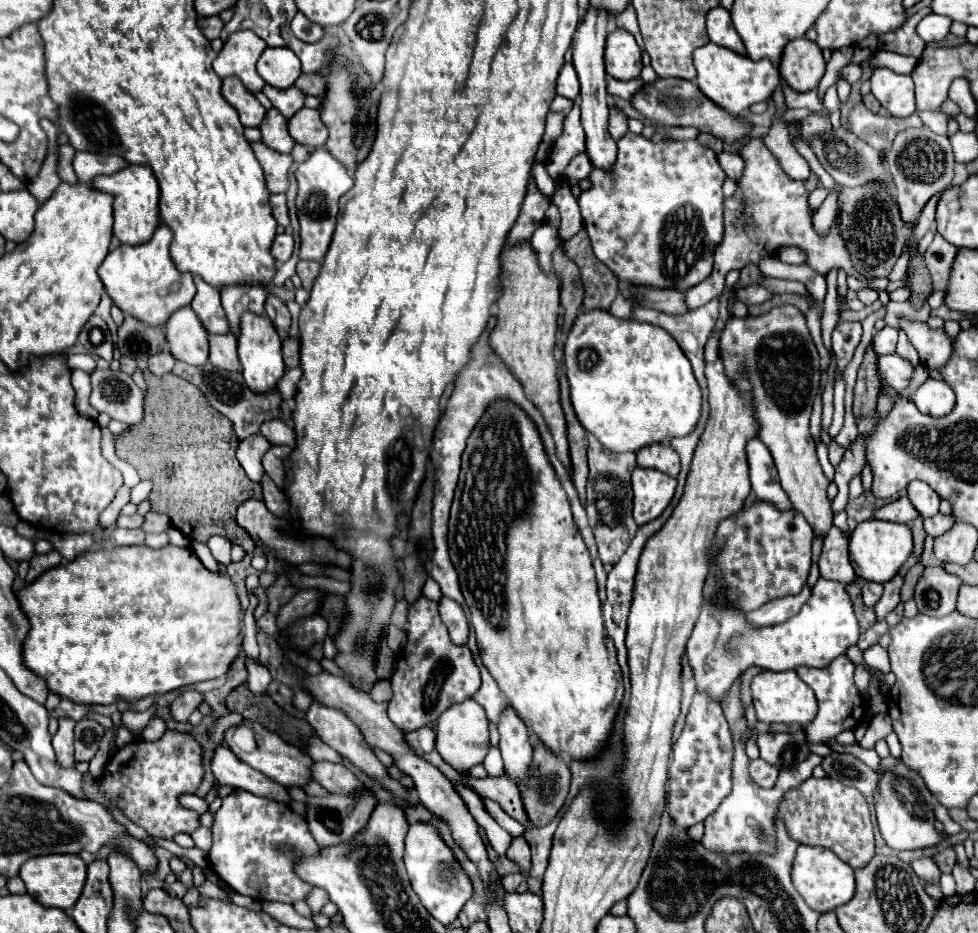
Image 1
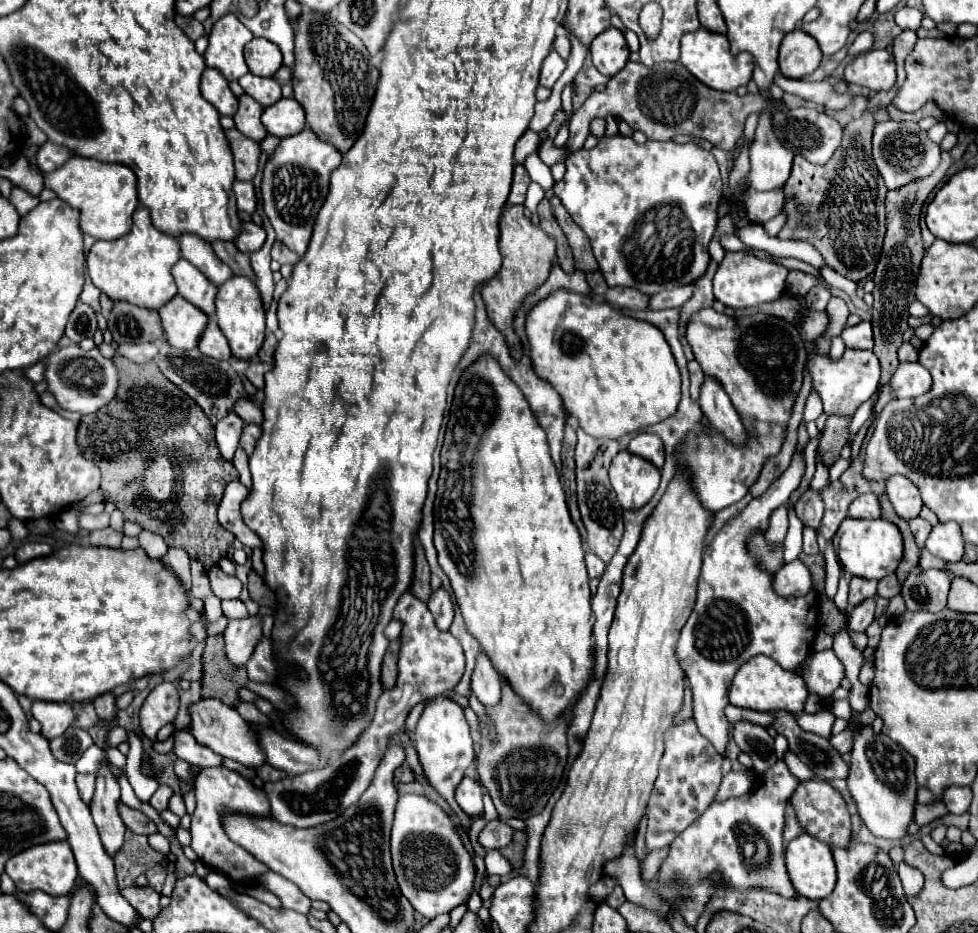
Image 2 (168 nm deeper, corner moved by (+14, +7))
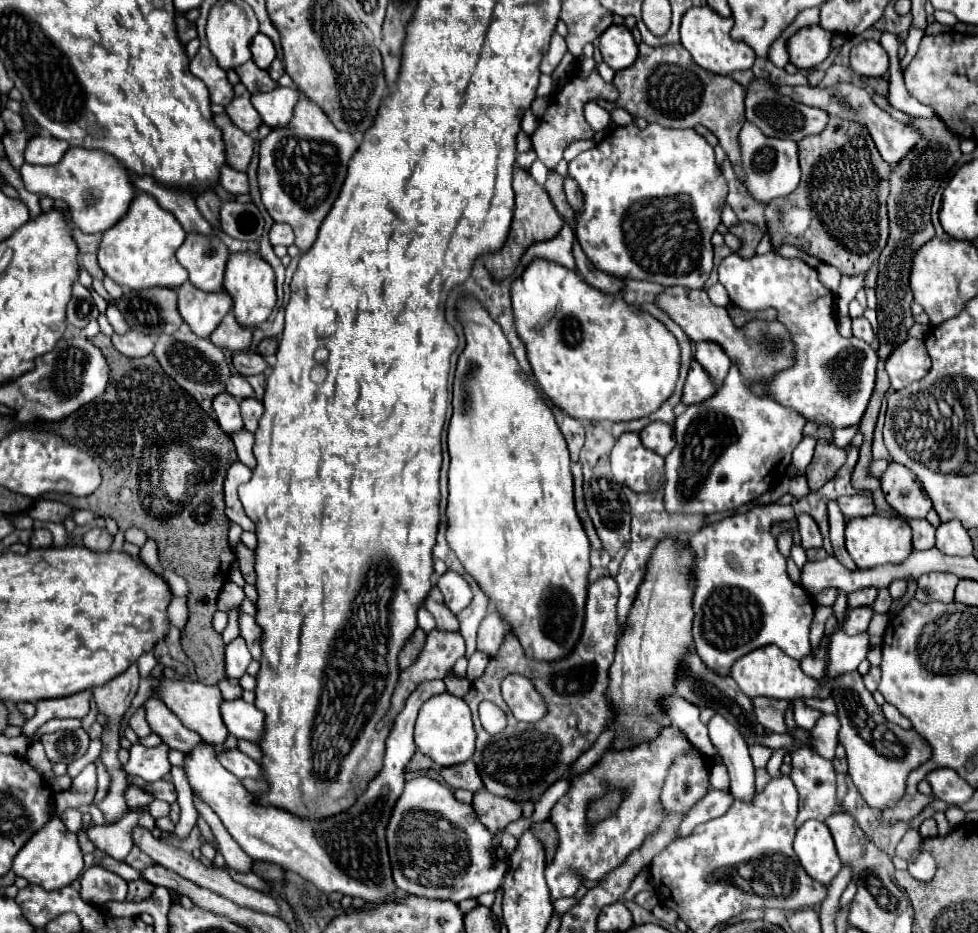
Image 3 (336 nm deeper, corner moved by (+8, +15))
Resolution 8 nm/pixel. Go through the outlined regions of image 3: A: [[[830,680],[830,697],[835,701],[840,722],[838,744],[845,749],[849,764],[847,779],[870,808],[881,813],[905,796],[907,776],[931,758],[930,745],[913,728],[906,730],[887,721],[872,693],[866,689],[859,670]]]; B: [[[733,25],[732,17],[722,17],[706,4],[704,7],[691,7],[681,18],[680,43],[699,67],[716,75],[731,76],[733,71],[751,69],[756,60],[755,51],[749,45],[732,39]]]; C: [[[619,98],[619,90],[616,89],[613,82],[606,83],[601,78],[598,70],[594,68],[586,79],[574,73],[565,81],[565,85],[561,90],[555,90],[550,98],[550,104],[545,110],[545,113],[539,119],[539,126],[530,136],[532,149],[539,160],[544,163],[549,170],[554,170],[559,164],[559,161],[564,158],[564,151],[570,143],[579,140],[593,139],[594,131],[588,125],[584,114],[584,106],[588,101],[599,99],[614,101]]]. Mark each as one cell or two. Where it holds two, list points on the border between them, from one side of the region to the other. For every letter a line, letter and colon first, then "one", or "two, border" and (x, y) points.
A: one
B: one
C: one

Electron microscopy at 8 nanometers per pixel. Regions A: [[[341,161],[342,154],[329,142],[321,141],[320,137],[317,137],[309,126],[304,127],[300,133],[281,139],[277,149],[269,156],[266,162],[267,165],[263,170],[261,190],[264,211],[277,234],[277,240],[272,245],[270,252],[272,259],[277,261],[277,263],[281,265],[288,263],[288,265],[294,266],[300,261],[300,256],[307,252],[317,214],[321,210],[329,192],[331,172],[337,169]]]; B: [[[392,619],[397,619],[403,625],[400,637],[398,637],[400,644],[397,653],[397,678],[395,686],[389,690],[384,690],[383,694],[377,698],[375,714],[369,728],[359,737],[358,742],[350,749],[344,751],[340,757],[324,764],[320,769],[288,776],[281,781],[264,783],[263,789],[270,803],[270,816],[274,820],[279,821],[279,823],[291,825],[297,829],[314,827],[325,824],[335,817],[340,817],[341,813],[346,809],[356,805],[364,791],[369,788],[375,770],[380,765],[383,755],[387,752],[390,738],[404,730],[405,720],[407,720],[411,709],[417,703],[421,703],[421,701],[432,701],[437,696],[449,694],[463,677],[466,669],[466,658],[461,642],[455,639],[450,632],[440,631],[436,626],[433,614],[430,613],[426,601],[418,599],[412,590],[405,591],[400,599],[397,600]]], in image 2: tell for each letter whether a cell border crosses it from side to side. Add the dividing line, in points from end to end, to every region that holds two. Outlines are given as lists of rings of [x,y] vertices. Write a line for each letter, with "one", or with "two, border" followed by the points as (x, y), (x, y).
A: two, border (277, 240), (288, 248), (299, 256)
B: one

